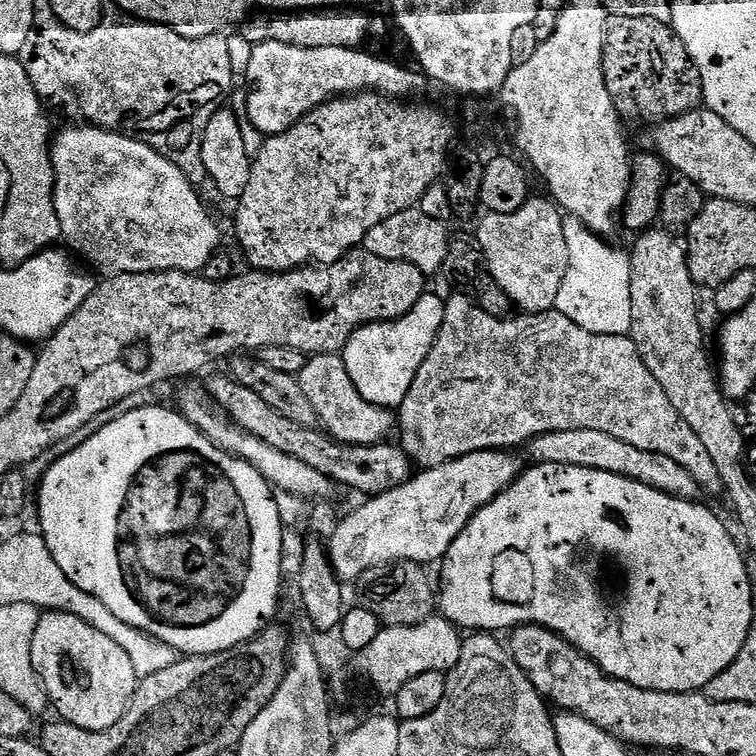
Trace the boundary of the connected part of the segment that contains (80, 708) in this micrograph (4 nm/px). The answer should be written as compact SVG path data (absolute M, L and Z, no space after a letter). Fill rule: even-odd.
M48 610L41 615L38 630L34 630L32 665L48 691L51 707L56 707L55 715L82 730L97 732L114 726L114 722L118 722L118 718L122 718L122 714L128 709L138 683L134 665L126 650L122 650L118 642L106 638L106 634L94 630L94 626L90 626L82 618L69 612Z

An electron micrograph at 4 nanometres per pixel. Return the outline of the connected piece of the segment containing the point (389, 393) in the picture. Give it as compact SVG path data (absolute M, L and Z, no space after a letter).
M426 294L406 315L362 326L344 343L342 355L346 372L354 386L358 386L362 398L386 409L402 403L438 338L438 330L442 330L445 303L443 295Z

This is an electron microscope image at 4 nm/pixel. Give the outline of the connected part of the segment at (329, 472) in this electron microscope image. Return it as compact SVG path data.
M227 375L213 378L210 395L219 407L244 427L245 432L270 442L270 446L278 450L298 457L308 466L314 466L314 470L326 474L329 480L337 485L345 484L356 492L365 492L363 494L365 497L371 498L386 490L394 490L411 480L414 475L414 464L409 453L395 443L343 444L340 440L332 439L320 428L300 426L298 422L284 418L282 414L272 410L254 390L240 385L238 381Z

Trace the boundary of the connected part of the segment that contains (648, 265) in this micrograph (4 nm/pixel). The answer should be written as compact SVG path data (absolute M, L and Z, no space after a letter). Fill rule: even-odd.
M656 226L639 233L636 245L630 251L630 302L632 303L632 341L636 344L646 370L658 378L658 386L666 390L674 410L702 438L706 450L714 458L720 476L728 476L732 484L744 488L745 476L740 476L740 466L746 456L740 453L740 439L745 433L736 425L728 409L718 372L708 361L704 349L704 332L696 317L696 291L698 285L688 269L688 254L683 243L671 236L671 231Z

